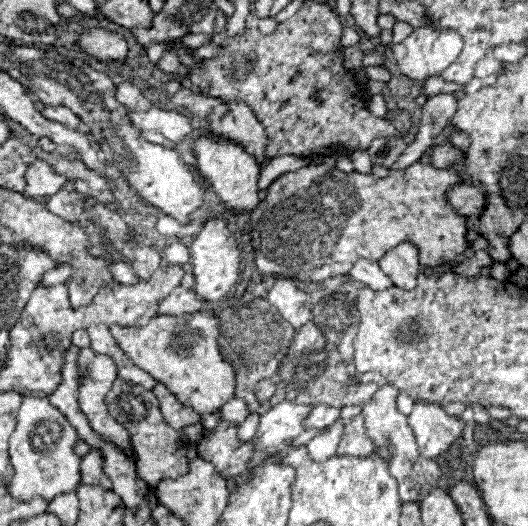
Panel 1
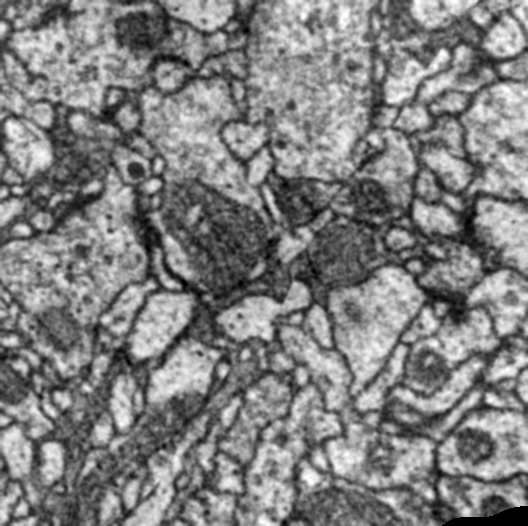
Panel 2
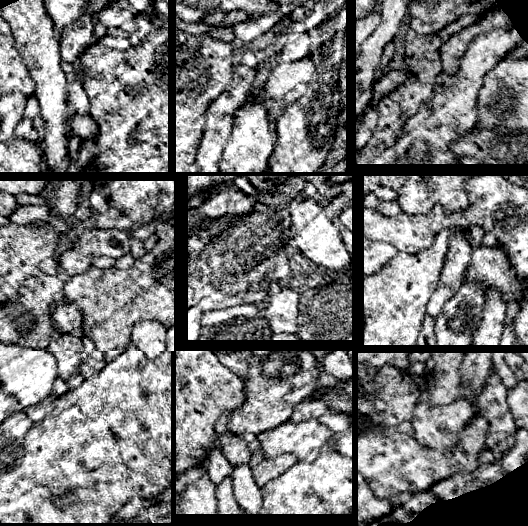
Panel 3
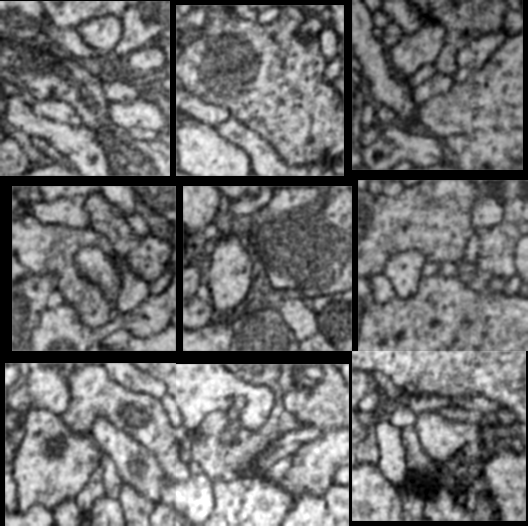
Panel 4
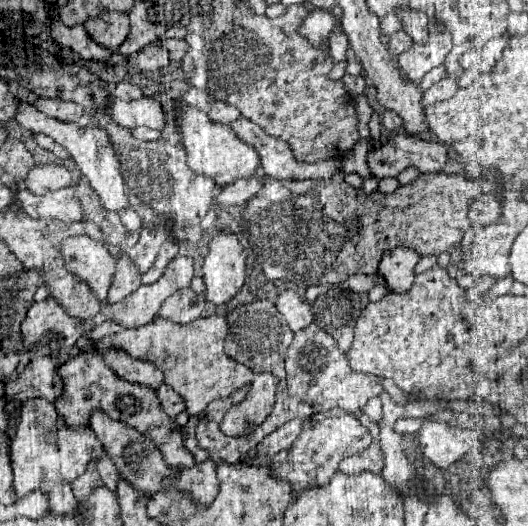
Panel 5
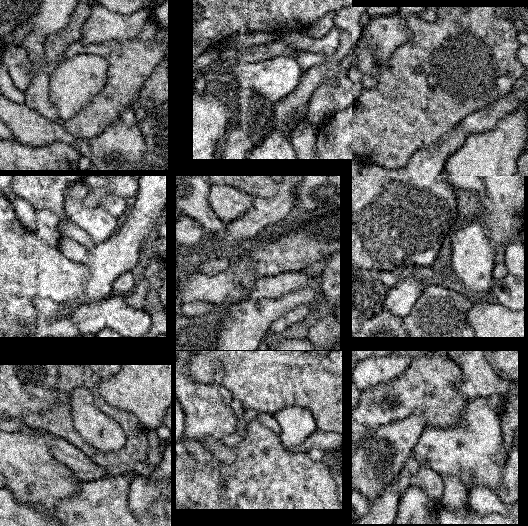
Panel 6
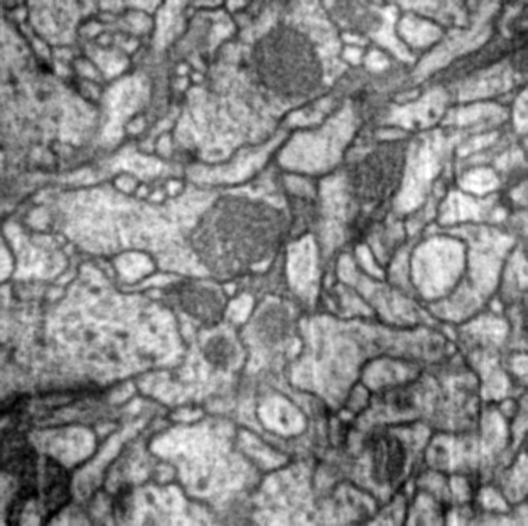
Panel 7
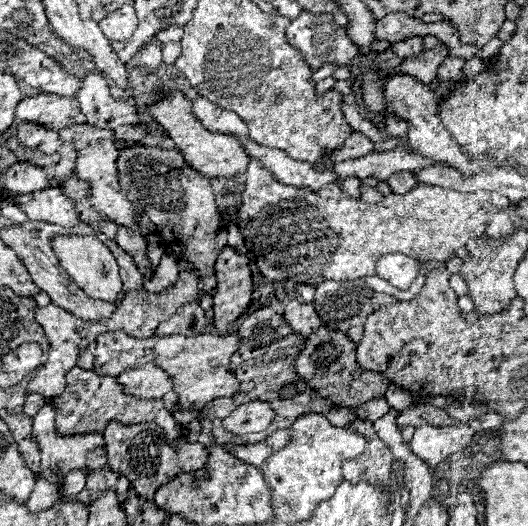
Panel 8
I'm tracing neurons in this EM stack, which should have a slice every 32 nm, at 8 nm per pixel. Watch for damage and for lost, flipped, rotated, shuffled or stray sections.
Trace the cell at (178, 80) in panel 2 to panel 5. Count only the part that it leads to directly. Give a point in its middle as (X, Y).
(487, 210)

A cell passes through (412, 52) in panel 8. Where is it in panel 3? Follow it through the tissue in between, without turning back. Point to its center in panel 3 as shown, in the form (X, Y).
(24, 130)

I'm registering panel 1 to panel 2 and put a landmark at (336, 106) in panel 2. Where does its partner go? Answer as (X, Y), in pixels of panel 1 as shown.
(423, 359)

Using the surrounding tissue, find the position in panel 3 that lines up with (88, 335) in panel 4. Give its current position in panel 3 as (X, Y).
(475, 215)

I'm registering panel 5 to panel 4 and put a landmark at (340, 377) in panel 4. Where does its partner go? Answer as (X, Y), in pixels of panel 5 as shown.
(343, 364)

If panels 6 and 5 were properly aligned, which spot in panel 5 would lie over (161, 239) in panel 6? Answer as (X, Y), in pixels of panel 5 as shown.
(355, 78)

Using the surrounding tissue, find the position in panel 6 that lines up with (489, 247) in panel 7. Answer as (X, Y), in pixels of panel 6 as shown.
(132, 64)

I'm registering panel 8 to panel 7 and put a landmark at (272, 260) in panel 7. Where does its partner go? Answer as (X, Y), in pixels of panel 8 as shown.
(261, 271)

